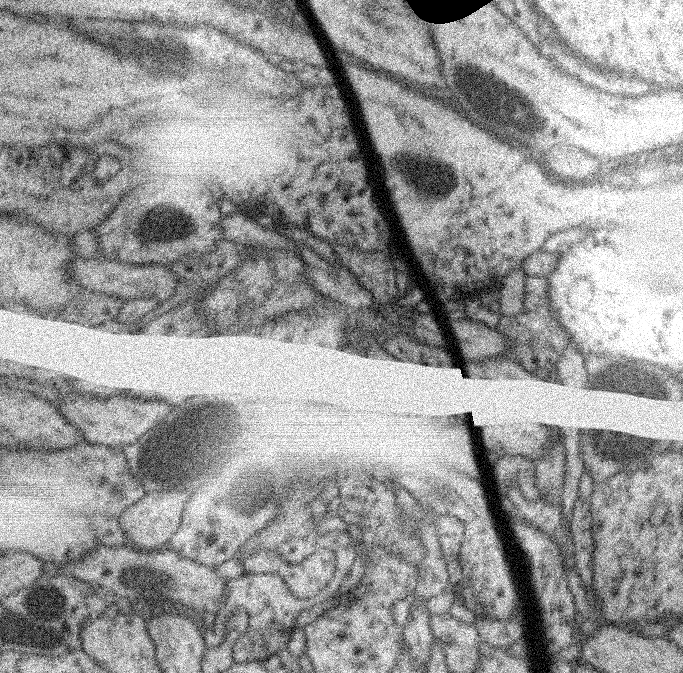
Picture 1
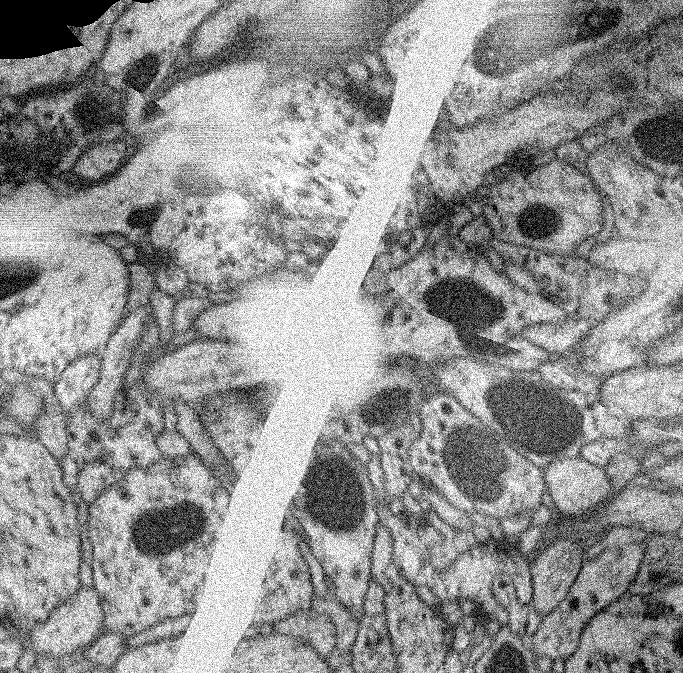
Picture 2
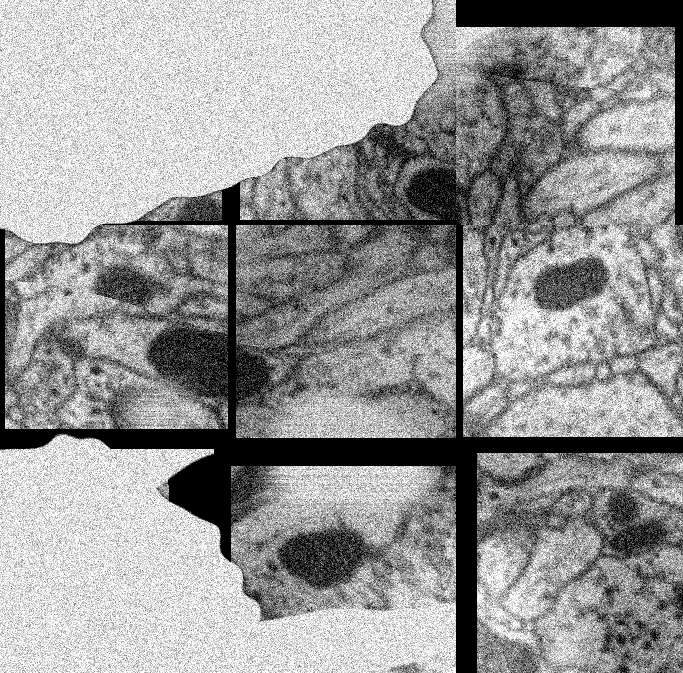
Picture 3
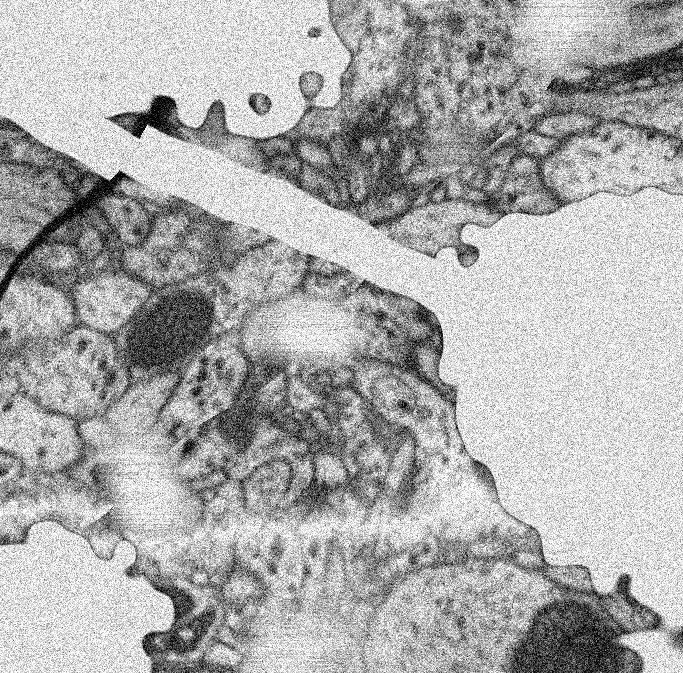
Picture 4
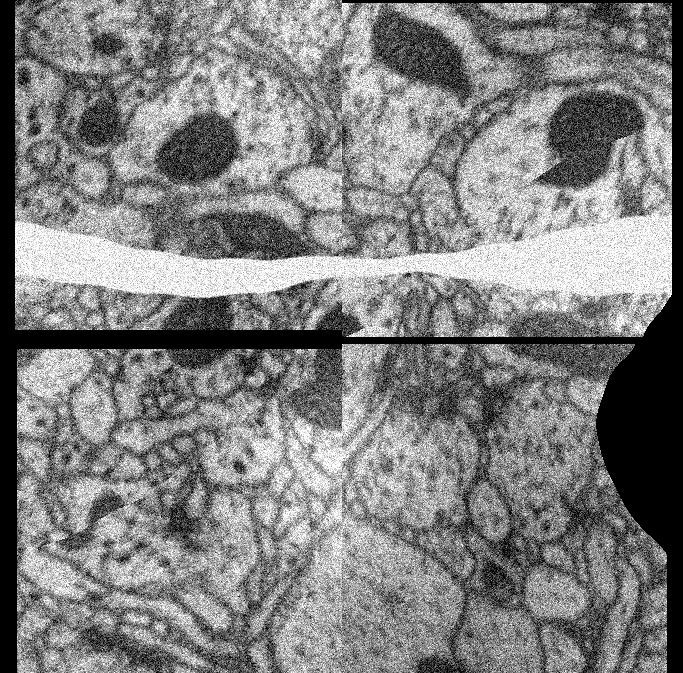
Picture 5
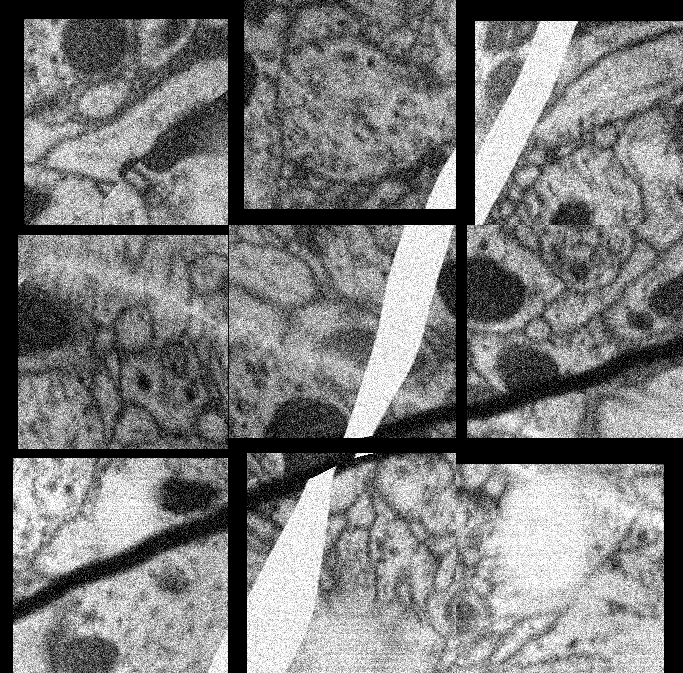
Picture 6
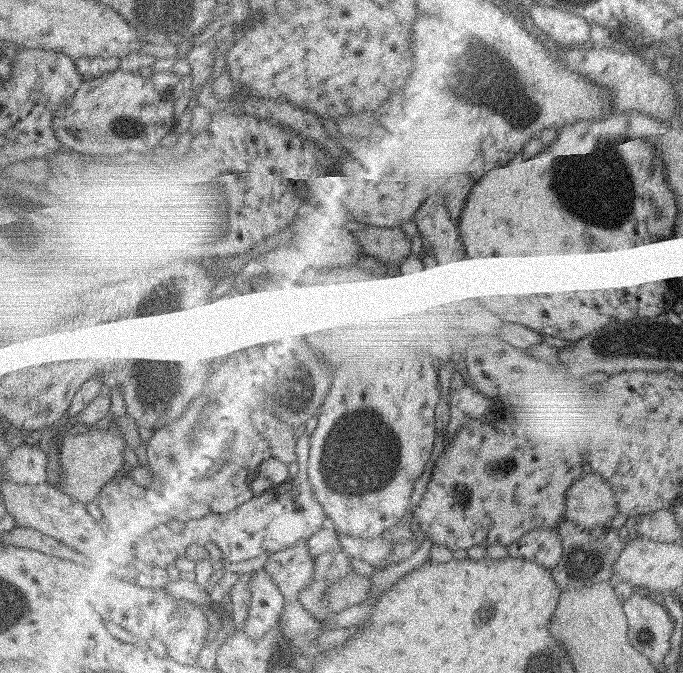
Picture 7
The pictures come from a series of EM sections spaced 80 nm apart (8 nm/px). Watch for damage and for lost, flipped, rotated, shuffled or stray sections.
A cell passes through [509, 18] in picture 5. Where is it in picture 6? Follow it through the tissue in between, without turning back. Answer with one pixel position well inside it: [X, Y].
[100, 102]

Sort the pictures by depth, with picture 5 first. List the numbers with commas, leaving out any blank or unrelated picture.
5, 7, 6, 2, 3, 1, 4

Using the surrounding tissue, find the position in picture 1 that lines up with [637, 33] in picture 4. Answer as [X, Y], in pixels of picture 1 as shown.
[654, 119]

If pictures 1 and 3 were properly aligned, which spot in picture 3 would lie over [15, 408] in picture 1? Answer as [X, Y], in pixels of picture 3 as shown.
[350, 314]

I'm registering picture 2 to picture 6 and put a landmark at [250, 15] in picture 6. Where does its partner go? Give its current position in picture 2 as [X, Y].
[236, 64]

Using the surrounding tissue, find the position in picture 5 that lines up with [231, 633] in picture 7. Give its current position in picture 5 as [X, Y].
[201, 565]

